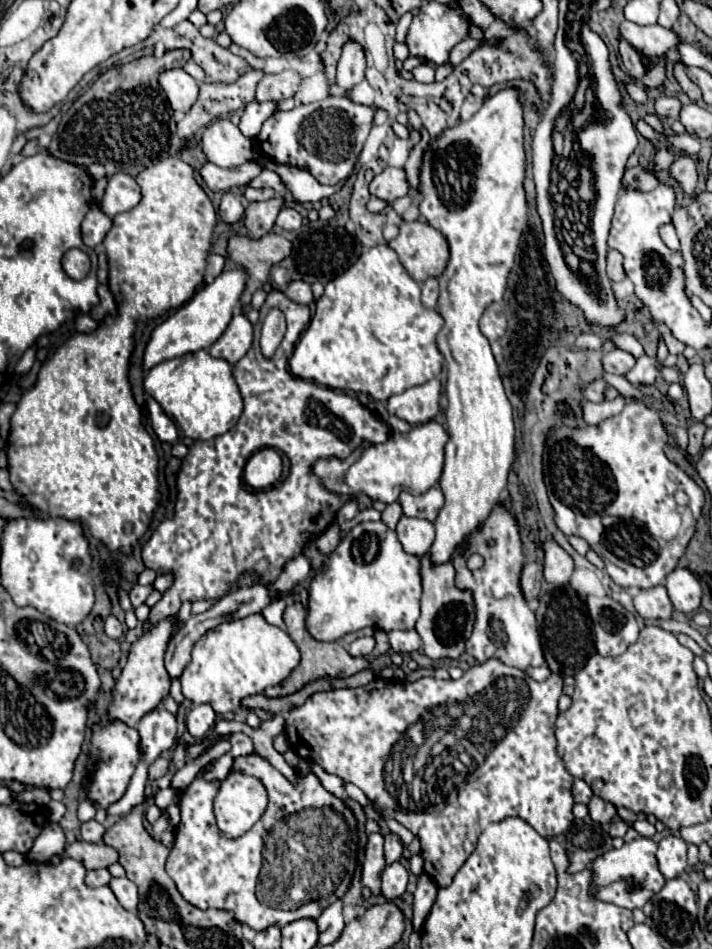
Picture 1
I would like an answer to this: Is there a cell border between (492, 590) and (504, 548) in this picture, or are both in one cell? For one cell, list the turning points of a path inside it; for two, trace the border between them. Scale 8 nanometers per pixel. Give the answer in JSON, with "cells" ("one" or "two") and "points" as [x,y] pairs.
{"cells":"one","points":[[498,586]]}

